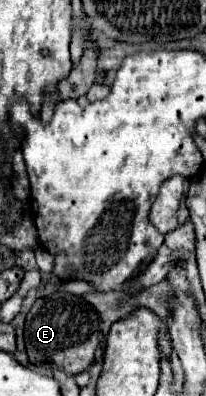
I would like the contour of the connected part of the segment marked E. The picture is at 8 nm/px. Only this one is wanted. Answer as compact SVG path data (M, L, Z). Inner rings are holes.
M55 292L49 298L39 298L35 300L35 304L31 306L31 310L27 312L25 318L25 348L27 348L27 356L31 364L45 364L45 360L51 366L63 366L63 370L67 370L69 374L79 374L91 368L93 364L93 354L101 348L101 318L95 312L95 308L83 298L83 296L75 296L69 292Z

